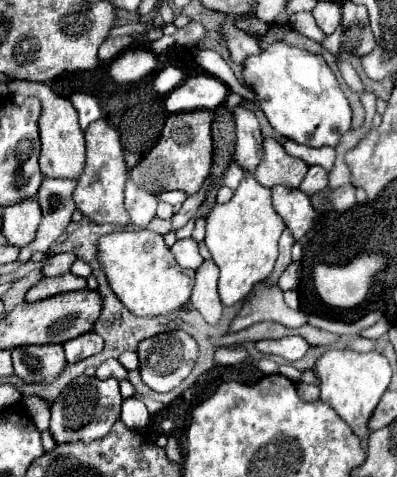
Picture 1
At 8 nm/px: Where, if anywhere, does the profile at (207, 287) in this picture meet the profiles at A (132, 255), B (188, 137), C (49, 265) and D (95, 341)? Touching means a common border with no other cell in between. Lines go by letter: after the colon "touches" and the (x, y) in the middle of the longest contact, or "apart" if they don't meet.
A: touches (192, 288)
B: apart
C: apart
D: apart

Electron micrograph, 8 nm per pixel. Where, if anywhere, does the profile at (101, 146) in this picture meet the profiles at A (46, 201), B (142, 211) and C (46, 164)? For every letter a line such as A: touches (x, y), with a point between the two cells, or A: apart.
A: touches (72, 195)
B: touches (124, 203)
C: touches (84, 154)

